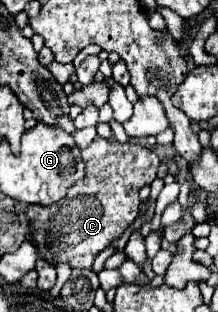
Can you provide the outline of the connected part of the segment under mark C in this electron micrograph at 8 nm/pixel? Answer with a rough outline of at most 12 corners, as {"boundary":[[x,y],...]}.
{"boundary":[[96,136],[86,174],[28,206],[38,258],[92,268],[136,220],[160,160]]}

